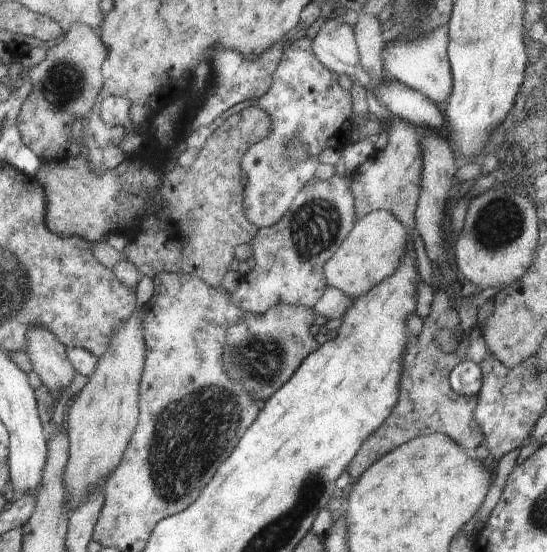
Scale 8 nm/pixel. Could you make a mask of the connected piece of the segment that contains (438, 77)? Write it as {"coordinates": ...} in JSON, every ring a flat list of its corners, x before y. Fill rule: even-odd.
{"coordinates":[[448,25,437,27,430,35,417,41,392,41,389,43,386,40,383,56,385,77,387,79,398,80,402,85,419,91,442,107,448,102,448,98,452,96,452,67,451,59,448,57]]}

